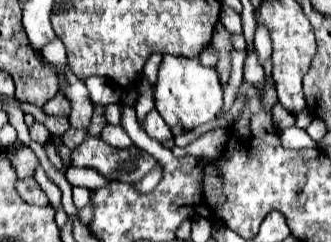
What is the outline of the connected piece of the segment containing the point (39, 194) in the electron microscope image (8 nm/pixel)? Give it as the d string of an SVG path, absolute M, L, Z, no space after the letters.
M18 179L16 190L26 203L32 203L32 205L48 205L46 193L40 189L40 185L34 179Z

